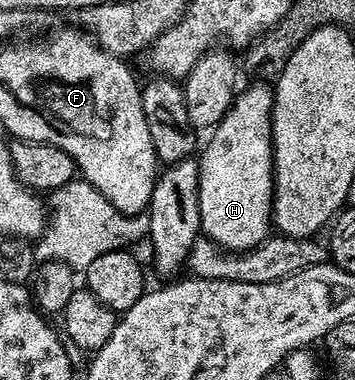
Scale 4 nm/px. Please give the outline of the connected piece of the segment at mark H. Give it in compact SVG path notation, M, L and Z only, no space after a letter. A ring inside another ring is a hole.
M256 81L249 84L248 88L244 88L237 92L236 97L232 101L230 109L224 115L222 121L218 123L213 130L214 135L208 139L208 144L203 147L198 155L200 164L200 172L198 173L198 205L200 206L200 229L203 238L211 239L217 243L224 251L249 251L260 246L265 239L269 238L270 232L273 230L272 222L272 193L274 190L274 180L272 178L272 109L275 103L275 94L269 84L262 81Z

